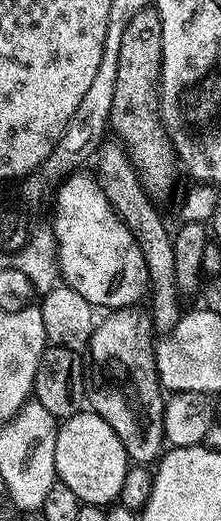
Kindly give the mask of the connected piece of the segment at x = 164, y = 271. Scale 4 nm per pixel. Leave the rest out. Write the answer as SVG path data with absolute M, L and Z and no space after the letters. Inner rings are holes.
M105 147L99 153L100 172L98 179L104 185L104 193L110 198L116 213L123 218L126 226L134 234L138 246L144 255L144 261L148 267L148 282L150 285L150 300L152 296L152 308L150 312L153 317L177 315L176 304L172 299L177 299L176 275L174 274L174 246L172 245L173 233L168 232L153 201L148 199L144 188L140 185L140 179L136 177L136 171L132 169L132 163L125 155L123 147ZM108 148L108 149L107 149ZM176 312L176 313L175 313Z

